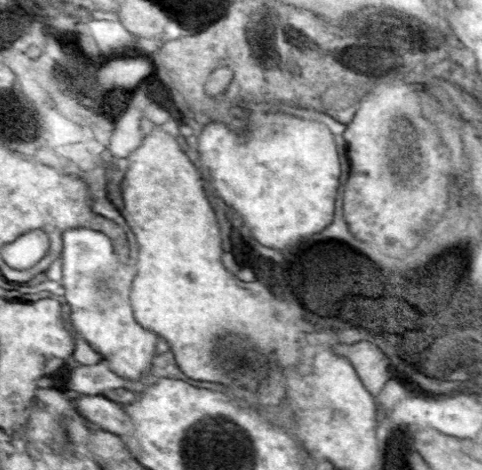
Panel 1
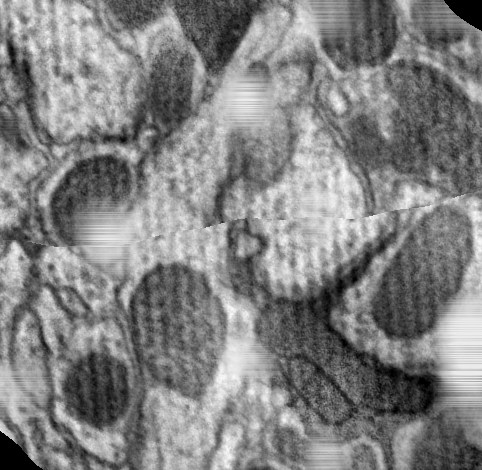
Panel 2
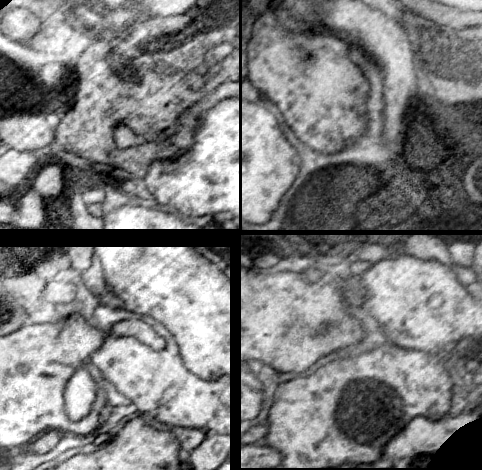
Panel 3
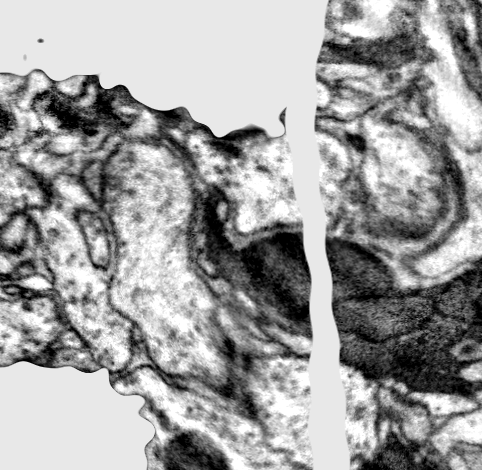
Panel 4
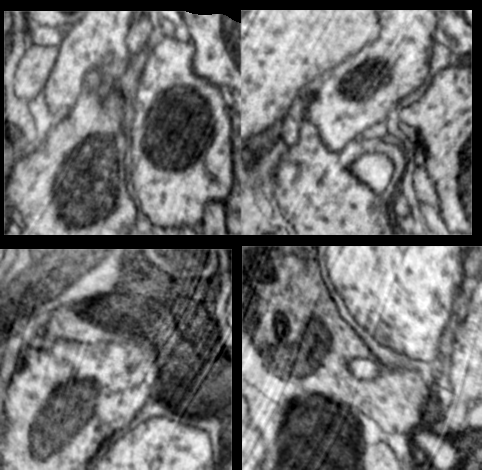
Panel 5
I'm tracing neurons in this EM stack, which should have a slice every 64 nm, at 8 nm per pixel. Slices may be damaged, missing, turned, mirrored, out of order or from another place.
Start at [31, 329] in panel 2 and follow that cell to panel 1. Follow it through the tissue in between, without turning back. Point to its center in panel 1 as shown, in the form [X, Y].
[110, 452]

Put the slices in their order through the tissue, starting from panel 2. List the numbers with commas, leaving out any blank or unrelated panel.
2, 5, 1, 3, 4

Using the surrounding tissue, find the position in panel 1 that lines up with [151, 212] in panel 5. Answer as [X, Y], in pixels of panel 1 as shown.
[174, 386]

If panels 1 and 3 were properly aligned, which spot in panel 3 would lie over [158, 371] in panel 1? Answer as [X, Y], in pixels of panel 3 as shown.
[269, 390]

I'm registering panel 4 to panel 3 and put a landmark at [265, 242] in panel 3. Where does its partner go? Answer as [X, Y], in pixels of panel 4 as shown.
[228, 249]

